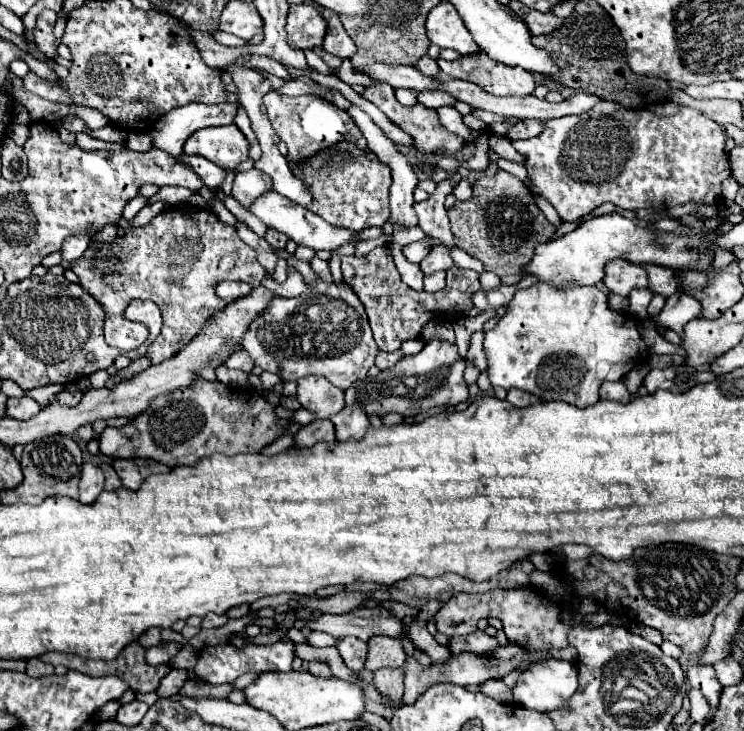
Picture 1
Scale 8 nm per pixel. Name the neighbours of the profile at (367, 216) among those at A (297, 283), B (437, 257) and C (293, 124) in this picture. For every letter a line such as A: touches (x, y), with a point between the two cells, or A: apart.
A: apart
B: apart
C: touches (328, 147)

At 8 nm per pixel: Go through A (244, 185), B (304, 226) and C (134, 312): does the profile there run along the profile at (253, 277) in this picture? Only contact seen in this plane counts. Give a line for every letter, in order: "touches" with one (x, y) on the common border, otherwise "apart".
A: apart
B: apart
C: touches (142, 322)

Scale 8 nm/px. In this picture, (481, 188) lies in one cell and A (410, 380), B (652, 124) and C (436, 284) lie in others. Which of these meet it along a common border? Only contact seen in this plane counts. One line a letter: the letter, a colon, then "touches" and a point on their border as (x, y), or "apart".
A: apart
B: touches (528, 189)
C: apart

